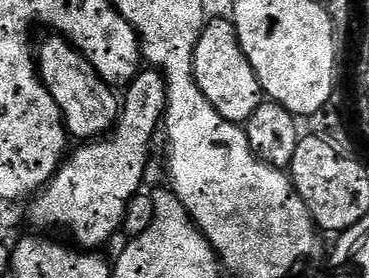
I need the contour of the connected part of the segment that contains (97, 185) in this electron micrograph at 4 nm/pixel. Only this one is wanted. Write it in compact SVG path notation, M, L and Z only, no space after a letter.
M146 67L139 72L138 76L134 78L133 81L130 82L128 88L125 90L124 96L120 101L120 112L118 115L118 123L114 126L113 129L110 130L109 133L106 134L105 137L101 139L91 140L89 143L83 144L86 145L83 149L78 149L69 154L63 160L59 170L55 173L53 179L50 181L49 185L46 186L45 189L42 190L41 193L37 194L29 202L30 205L30 221L34 225L39 225L39 230L42 231L50 231L46 229L67 229L68 232L71 233L72 236L75 237L77 244L81 246L83 250L86 251L98 251L101 250L101 245L106 245L110 240L114 237L114 232L119 232L122 229L122 220L124 219L124 211L128 207L128 203L134 196L140 192L143 188L142 180L146 177L146 164L150 161L150 144L154 141L154 132L159 132L160 126L163 124L165 115L166 115L166 100L168 99L168 91L166 90L166 79L162 76L161 73L158 72L157 69L153 67Z

